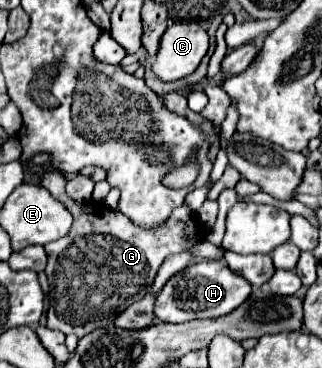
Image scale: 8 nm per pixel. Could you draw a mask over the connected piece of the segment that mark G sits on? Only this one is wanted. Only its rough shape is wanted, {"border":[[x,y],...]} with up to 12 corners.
{"border":[[38,183],[74,215],[44,245],[46,325],[84,337],[146,295],[202,239],[186,205],[142,229]]}

